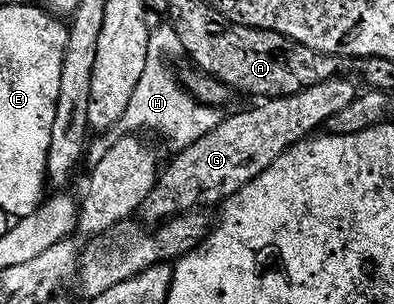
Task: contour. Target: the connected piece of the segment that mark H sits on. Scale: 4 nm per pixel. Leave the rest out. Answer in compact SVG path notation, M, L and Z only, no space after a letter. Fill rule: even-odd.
M162 22L162 24L151 26L151 32L149 36L149 49L147 50L147 63L142 73L142 77L131 97L131 101L127 105L127 110L121 117L121 120L111 126L107 131L104 131L101 135L94 135L86 145L86 151L83 158L83 164L86 164L88 171L93 171L95 167L102 163L104 157L108 155L110 150L113 149L118 142L129 137L131 135L142 135L143 132L155 132L163 136L168 144L173 148L172 151L178 152L185 150L198 142L207 134L216 130L221 126L225 114L221 112L215 106L209 106L207 104L201 104L191 93L187 92L178 82L174 72L175 63L177 60L184 61L186 59L185 50L182 46L182 41L178 37L177 32L173 26L168 22Z

